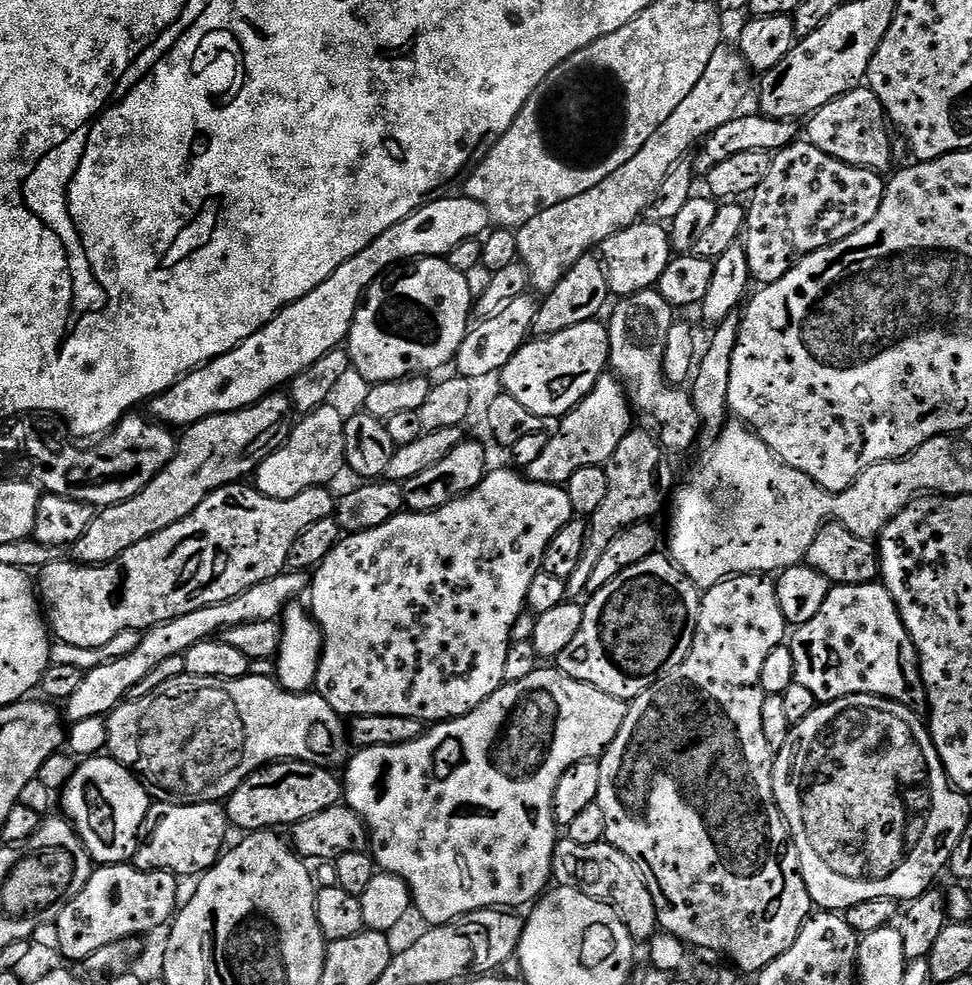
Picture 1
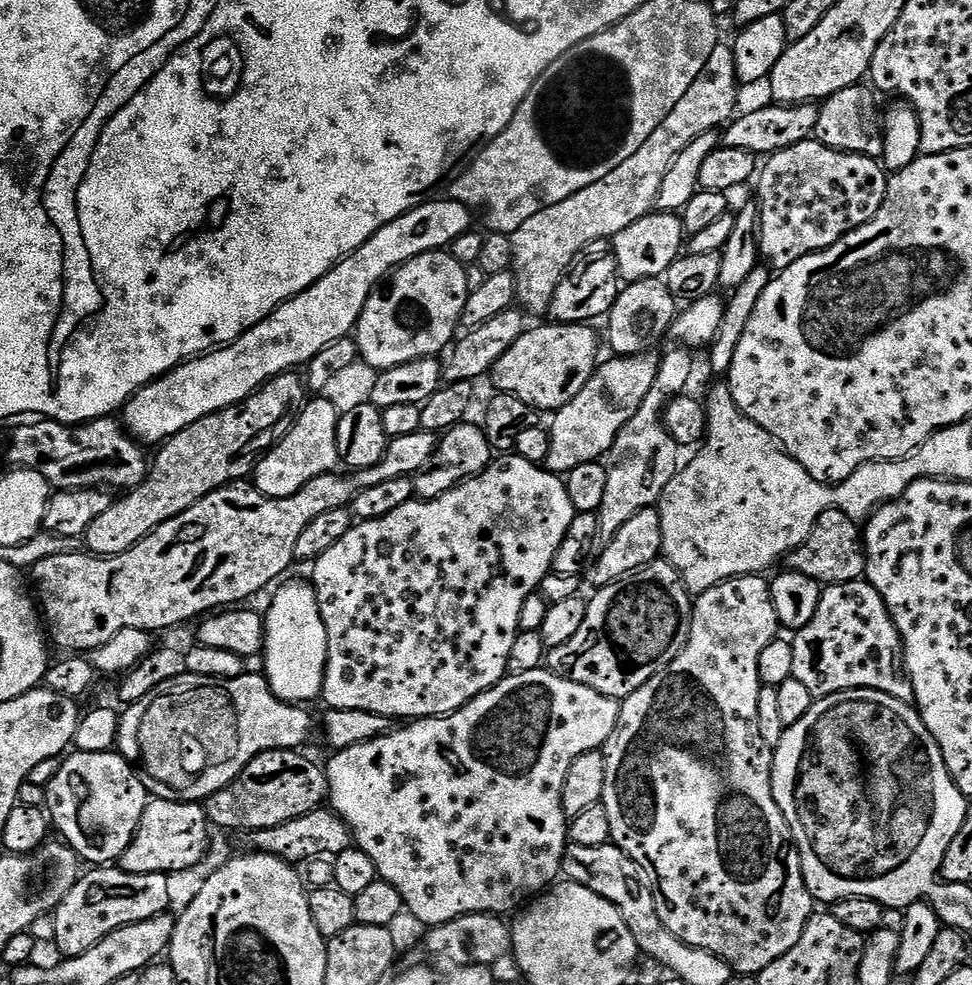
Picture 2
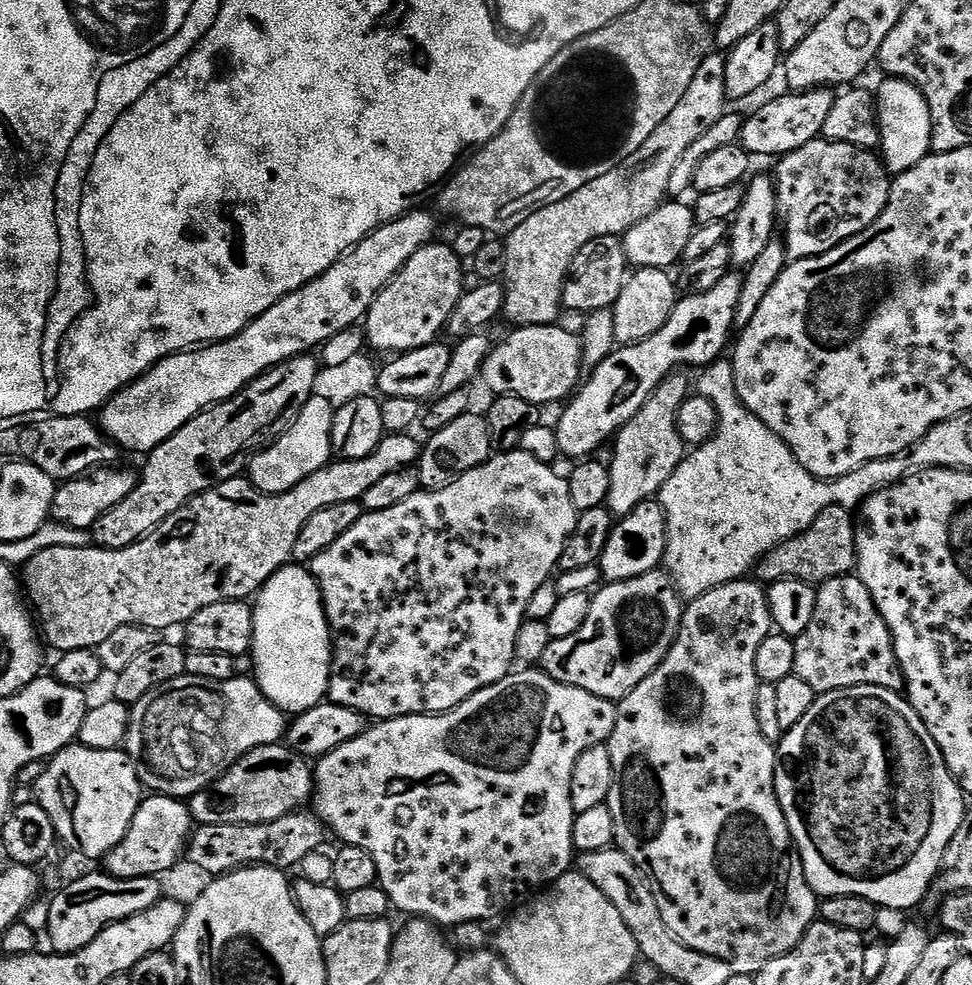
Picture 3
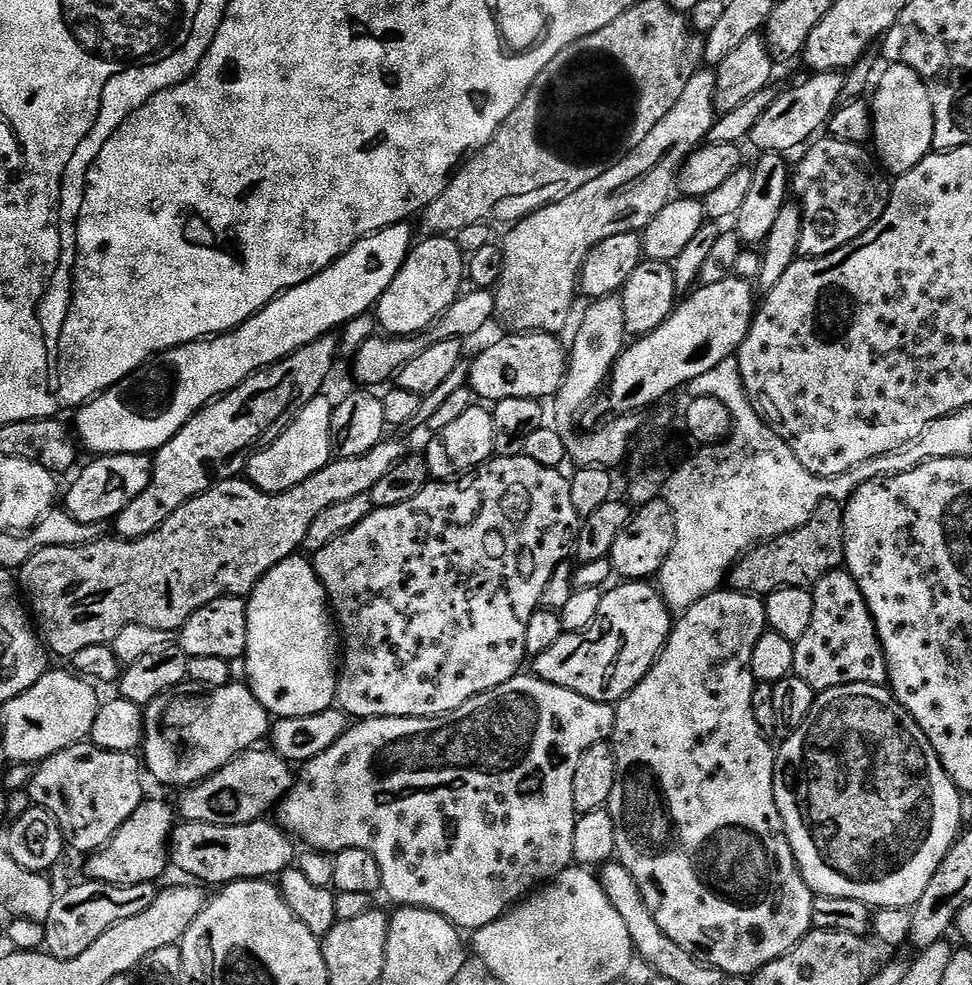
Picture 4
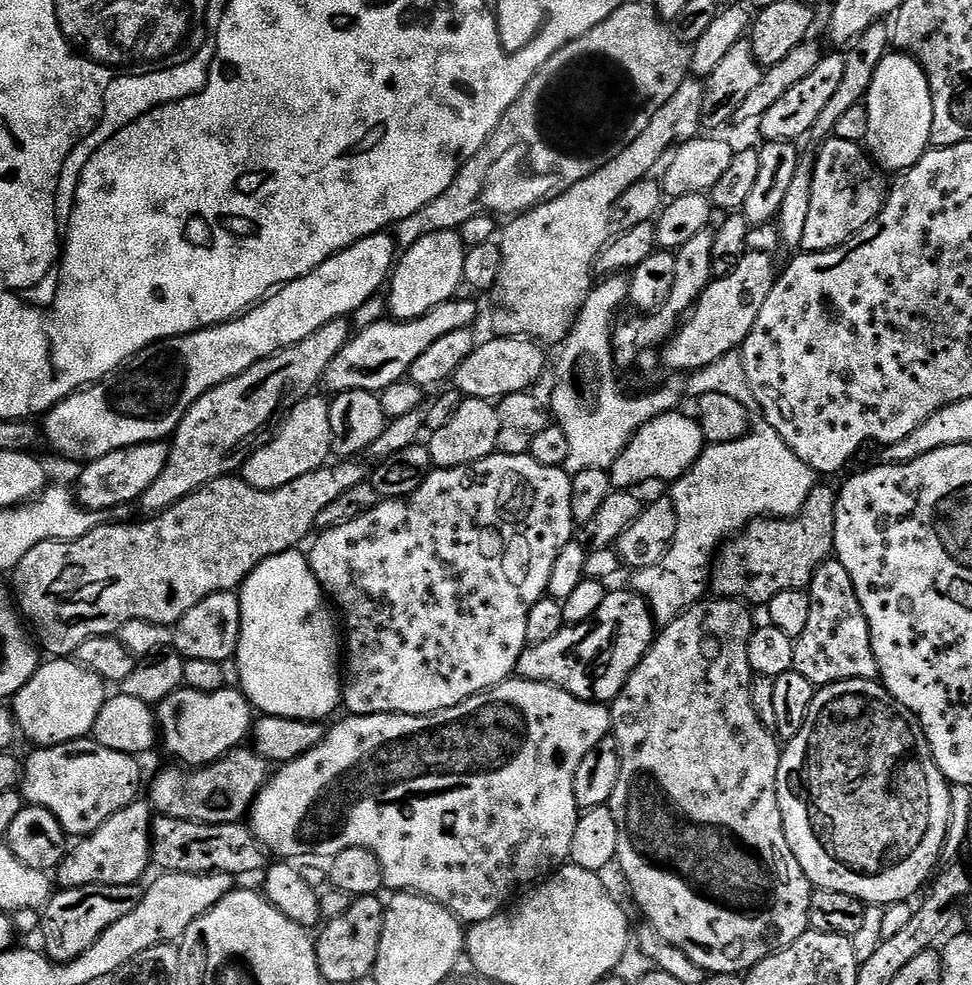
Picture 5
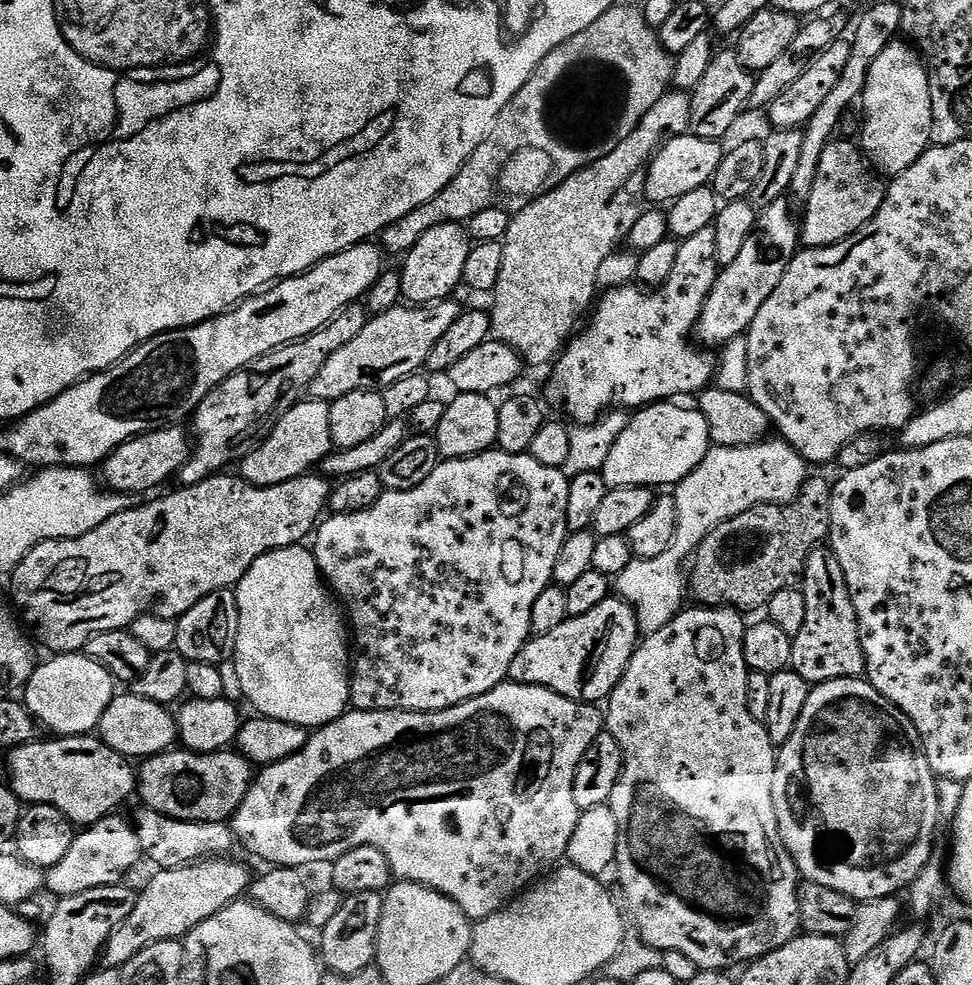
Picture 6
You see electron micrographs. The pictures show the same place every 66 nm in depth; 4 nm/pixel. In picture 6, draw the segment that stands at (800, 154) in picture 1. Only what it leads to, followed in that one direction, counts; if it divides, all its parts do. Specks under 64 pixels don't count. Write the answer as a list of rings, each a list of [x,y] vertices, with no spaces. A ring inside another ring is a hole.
[[[836,138],[822,150],[822,162],[818,162],[818,178],[814,178],[814,190],[810,190],[810,198],[803,209],[804,220],[800,224],[800,239],[804,248],[825,248],[834,246],[846,238],[853,236],[878,210],[884,201],[886,180],[877,169],[872,167],[872,161],[864,155],[859,143],[848,138]]]

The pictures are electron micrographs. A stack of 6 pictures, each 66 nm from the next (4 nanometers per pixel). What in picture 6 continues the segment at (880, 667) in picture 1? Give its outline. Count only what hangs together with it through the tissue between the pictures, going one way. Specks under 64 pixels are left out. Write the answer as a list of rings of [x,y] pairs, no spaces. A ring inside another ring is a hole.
[[[821,546],[806,558],[802,591],[806,598],[806,622],[802,622],[802,630],[792,637],[791,671],[798,674],[809,686],[825,684],[831,680],[855,680],[865,675],[866,658],[860,645],[858,630],[858,614],[854,610],[854,602],[850,602],[850,590],[846,586],[846,574],[842,574],[842,566],[833,554],[831,547]]]

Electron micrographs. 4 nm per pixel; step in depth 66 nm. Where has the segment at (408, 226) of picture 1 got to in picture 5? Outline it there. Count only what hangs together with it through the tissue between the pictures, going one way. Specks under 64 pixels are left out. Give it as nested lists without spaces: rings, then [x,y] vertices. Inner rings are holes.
[[[387,231],[378,232],[334,254],[301,280],[295,280],[294,283],[283,285],[279,290],[273,291],[256,307],[248,309],[244,315],[237,316],[227,324],[203,328],[200,332],[175,336],[169,340],[162,340],[159,344],[151,344],[149,348],[143,348],[128,361],[123,370],[115,373],[114,378],[81,388],[79,392],[54,405],[42,420],[43,443],[48,443],[58,455],[65,456],[68,460],[87,462],[102,458],[119,448],[148,444],[152,440],[163,441],[171,437],[182,422],[186,410],[190,410],[190,406],[194,406],[194,402],[198,402],[202,394],[242,374],[259,360],[270,358],[275,352],[310,338],[310,334],[326,326],[326,322],[351,317],[353,312],[360,309],[362,302],[377,295],[389,283],[390,273],[397,259],[398,245],[395,239]]]

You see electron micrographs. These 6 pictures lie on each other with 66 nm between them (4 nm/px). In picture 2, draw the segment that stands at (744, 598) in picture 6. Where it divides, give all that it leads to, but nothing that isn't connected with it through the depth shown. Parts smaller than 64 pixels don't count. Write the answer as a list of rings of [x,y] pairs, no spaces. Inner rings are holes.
[[[836,508],[826,510],[818,518],[814,530],[810,530],[810,538],[802,542],[802,546],[795,548],[786,557],[787,571],[806,574],[806,578],[814,578],[822,586],[830,584],[845,584],[861,579],[865,575],[864,571],[864,542],[862,539],[862,528],[857,521],[848,517],[845,512],[840,512]]]

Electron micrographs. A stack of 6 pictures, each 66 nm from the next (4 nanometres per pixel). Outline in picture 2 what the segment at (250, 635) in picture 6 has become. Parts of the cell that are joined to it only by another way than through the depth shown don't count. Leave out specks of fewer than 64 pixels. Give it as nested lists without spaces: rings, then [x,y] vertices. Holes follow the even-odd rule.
[[[296,580],[293,584],[281,583],[276,593],[272,596],[272,605],[264,616],[264,658],[263,675],[272,692],[279,700],[286,700],[289,704],[297,706],[307,705],[307,700],[312,700],[321,695],[324,690],[324,671],[328,661],[328,631],[322,622],[320,603],[316,597],[316,590],[311,583]]]

